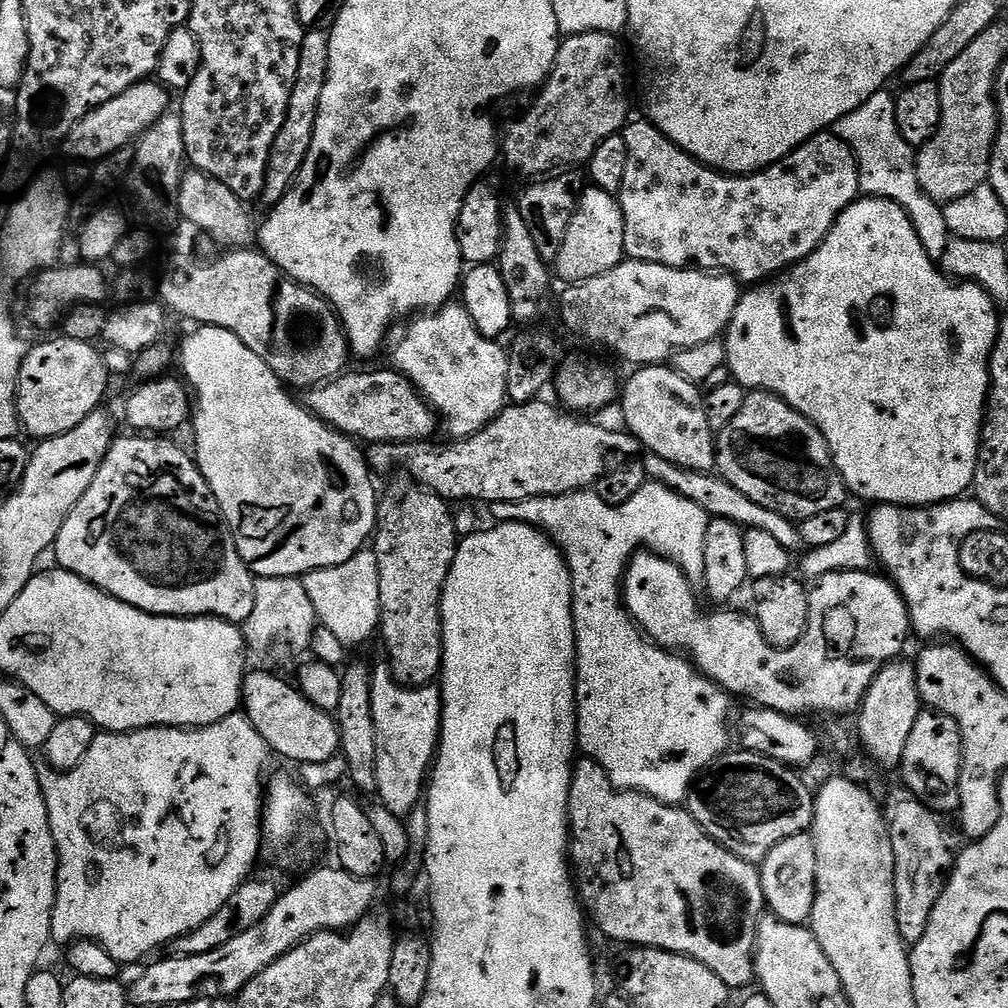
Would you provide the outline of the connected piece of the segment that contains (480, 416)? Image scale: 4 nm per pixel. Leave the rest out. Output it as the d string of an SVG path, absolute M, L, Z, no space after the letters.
M456 302L417 315L412 322L404 337L392 348L391 367L420 391L428 401L428 407L442 421L443 431L445 428L449 432L449 437L467 438L478 434L494 417L499 416L508 400L508 354L505 345L480 334L466 308Z

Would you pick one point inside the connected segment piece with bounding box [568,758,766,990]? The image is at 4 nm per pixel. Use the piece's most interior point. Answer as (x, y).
(650, 877)

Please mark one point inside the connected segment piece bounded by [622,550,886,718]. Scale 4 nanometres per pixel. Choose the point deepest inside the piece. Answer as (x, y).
(829, 670)

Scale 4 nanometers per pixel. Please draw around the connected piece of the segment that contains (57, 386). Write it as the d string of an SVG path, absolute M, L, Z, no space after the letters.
M60 334L57 340L44 340L40 345L29 347L28 355L24 357L22 366L20 367L20 377L16 380L16 416L20 420L20 427L26 433L29 432L33 436L33 441L49 440L58 434L66 434L66 430L74 430L74 426L78 426L78 422L82 422L82 418L90 418L90 414L94 414L101 407L100 404L104 400L104 395L108 392L108 379L110 373L106 362L104 361L101 349L96 349L95 343L87 344L86 342L78 342L75 338Z

